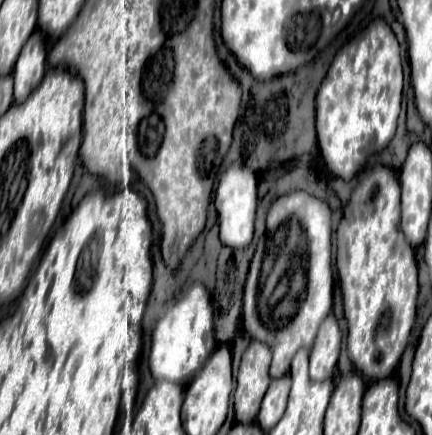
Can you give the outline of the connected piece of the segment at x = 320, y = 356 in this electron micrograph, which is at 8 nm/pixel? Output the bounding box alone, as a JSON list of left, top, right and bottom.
[309,315,341,381]

